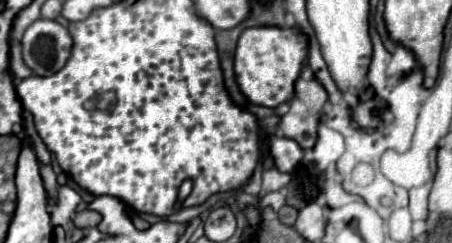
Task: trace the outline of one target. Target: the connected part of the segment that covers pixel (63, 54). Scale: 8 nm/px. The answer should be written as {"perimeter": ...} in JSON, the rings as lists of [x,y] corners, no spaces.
{"perimeter":[[[34,21],[22,39],[24,63],[36,75],[54,75],[64,67],[72,51],[72,37],[58,21]]]}

